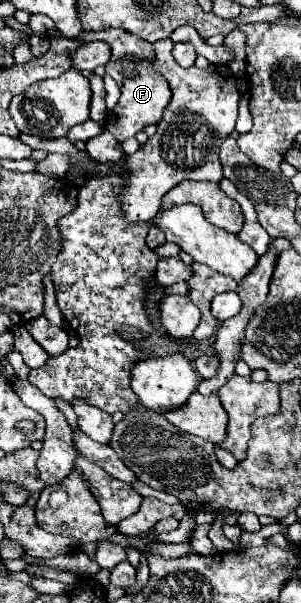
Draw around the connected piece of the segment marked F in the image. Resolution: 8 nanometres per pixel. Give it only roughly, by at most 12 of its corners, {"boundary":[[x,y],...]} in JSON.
{"boundary":[[120,28],[106,40],[122,96],[106,128],[124,142],[158,124],[172,92],[152,66],[152,44]]}

